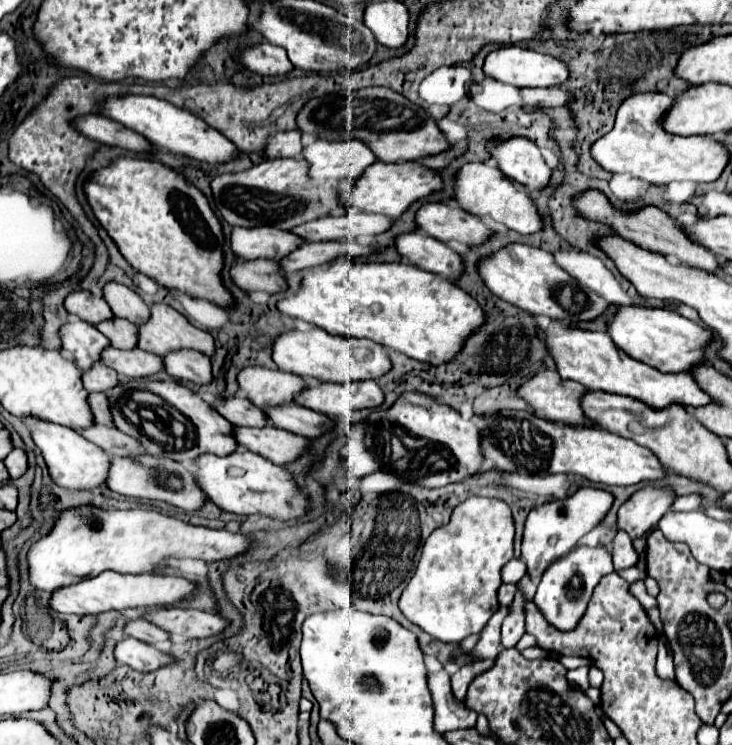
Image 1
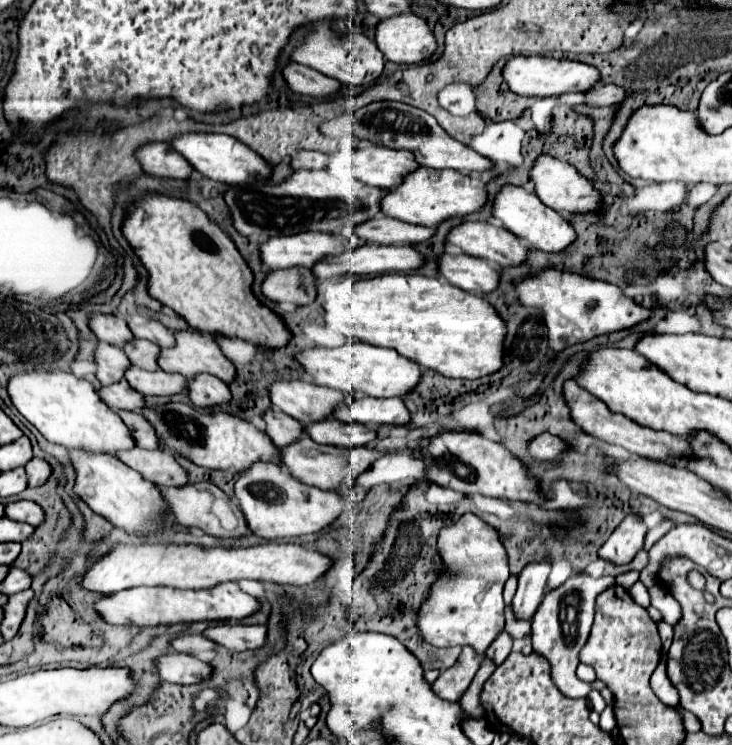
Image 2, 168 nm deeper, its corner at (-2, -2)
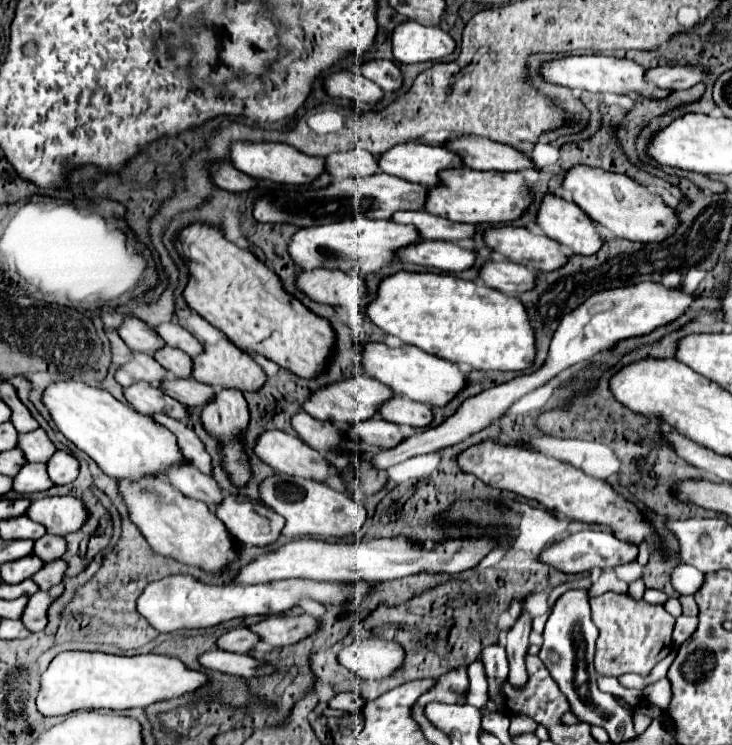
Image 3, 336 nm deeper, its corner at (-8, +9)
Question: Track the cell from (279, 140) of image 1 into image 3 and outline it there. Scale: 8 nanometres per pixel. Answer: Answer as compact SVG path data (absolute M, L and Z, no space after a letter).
M347 150L347 152L333 152L325 156L325 170L337 176L367 176L381 172L377 166L377 158L367 150Z

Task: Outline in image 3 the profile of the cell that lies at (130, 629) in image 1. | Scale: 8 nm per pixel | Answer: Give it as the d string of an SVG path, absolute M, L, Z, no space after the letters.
M233 628L233 630L225 632L223 636L219 636L215 644L217 644L217 648L227 650L227 652L247 654L257 642L259 642L259 638L249 628Z

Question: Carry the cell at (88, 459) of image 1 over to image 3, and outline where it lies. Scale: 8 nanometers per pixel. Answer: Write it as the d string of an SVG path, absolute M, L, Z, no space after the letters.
M157 476L121 480L117 490L123 504L127 506L131 522L139 528L155 552L211 572L221 570L227 562L237 558L235 540L205 502L187 498L169 482L163 482Z

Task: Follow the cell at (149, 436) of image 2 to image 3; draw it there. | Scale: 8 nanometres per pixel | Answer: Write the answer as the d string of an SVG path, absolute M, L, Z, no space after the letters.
M153 414L151 418L155 418L159 424L163 424L165 428L169 428L173 432L173 436L177 438L177 446L187 462L195 464L201 472L211 474L211 456L205 452L201 440L195 436L195 432L185 426L185 422L169 418L165 414Z

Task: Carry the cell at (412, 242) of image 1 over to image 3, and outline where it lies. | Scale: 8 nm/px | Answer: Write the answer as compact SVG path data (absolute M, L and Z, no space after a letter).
M489 260L481 266L479 270L479 278L489 286L495 288L499 292L505 294L519 294L525 292L535 278L535 270L523 266L523 264L515 264L515 262L497 262L497 260Z

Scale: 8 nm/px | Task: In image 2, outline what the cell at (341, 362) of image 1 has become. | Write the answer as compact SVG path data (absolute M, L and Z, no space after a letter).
M343 345L337 349L315 347L307 349L299 355L303 369L313 377L315 385L325 385L331 389L339 389L351 395L367 395L367 397L399 397L405 399L419 381L421 381L421 367L411 359L405 359L393 349L383 349L375 345Z

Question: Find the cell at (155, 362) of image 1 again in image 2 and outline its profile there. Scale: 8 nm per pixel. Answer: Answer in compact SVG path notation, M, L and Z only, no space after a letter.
M131 367L125 373L125 379L135 391L151 397L171 397L171 395L187 393L187 381L183 379L183 375L165 373L161 369L149 373L139 367Z

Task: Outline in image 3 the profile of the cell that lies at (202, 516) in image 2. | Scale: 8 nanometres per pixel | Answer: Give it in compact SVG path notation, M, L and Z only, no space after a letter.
M239 494L225 496L215 504L213 512L237 542L251 546L267 546L275 542L285 524L285 518L263 502Z

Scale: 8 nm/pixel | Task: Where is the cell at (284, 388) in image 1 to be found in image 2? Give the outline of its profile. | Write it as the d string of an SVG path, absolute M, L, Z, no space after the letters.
M277 381L271 385L271 403L303 425L329 419L341 403L351 399L353 395L307 381Z

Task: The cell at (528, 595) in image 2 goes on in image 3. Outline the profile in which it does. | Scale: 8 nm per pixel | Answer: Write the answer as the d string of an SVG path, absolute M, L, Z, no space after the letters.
M523 608L515 626L507 632L507 642L505 642L507 658L509 658L509 666L511 666L509 678L511 678L511 684L515 684L515 686L521 686L523 682L527 682L523 656L527 654L527 648L529 648L529 632L531 632L531 616Z

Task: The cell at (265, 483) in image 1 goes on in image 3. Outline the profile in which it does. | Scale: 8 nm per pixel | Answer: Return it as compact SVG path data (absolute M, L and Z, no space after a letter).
M275 472L273 476L261 480L259 498L263 504L273 508L277 514L285 516L287 524L283 526L283 536L299 538L299 536L349 536L361 530L365 524L365 508L357 504L351 496L333 490L327 484L319 484L311 478L287 476L283 472Z

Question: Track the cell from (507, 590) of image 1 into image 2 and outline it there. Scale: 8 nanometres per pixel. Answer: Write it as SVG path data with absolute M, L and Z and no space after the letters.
M512 605L505 606L505 631L514 639L512 651L521 652L525 639L531 636L531 622L518 620L512 610Z

